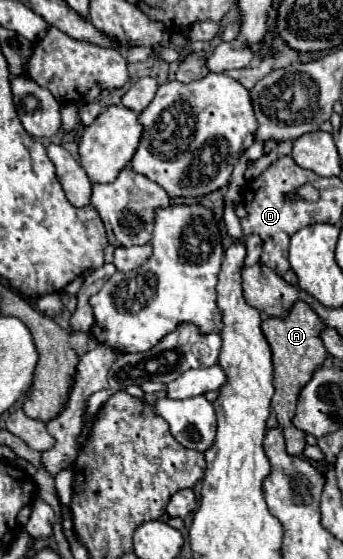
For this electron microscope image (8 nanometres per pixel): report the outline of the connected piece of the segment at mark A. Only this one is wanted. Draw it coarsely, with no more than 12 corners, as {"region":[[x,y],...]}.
{"region":[[296,300],[262,320],[272,348],[274,398],[286,450],[300,456],[292,426],[300,390],[326,360],[320,318]]}

